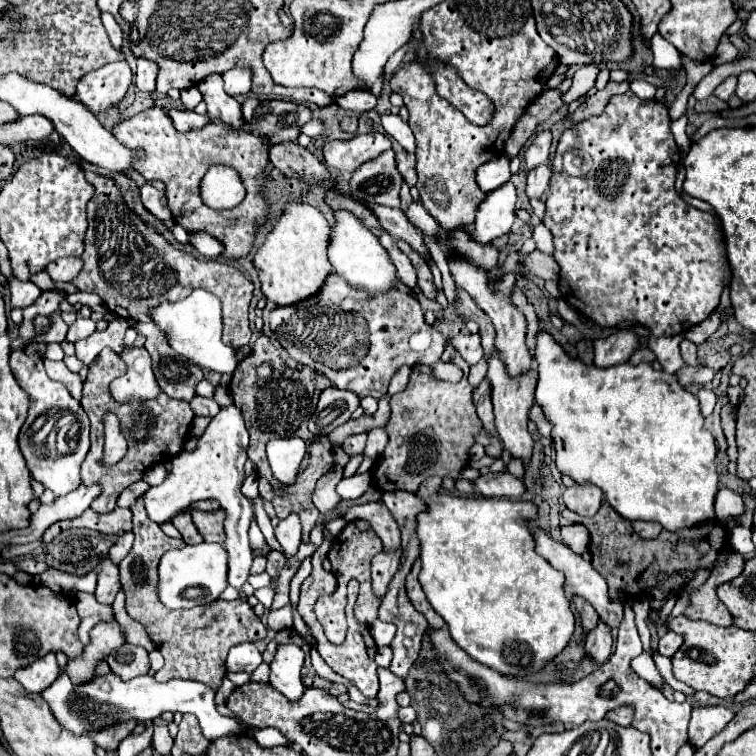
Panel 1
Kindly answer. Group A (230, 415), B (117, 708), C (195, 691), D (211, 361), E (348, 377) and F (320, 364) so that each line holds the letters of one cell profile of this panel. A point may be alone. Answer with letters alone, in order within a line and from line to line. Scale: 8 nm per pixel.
A
B C
D
E F

